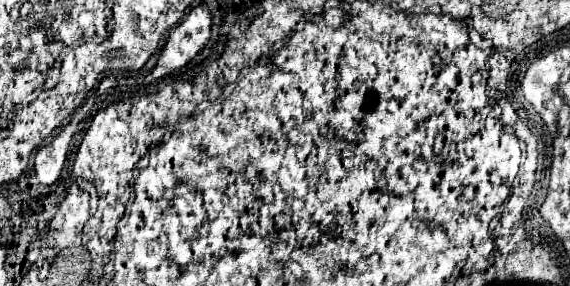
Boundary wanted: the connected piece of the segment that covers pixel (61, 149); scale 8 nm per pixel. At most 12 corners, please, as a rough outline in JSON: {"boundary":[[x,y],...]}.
{"boundary":[[71,124],[35,154],[35,176],[43,186],[59,182],[69,144]]}

